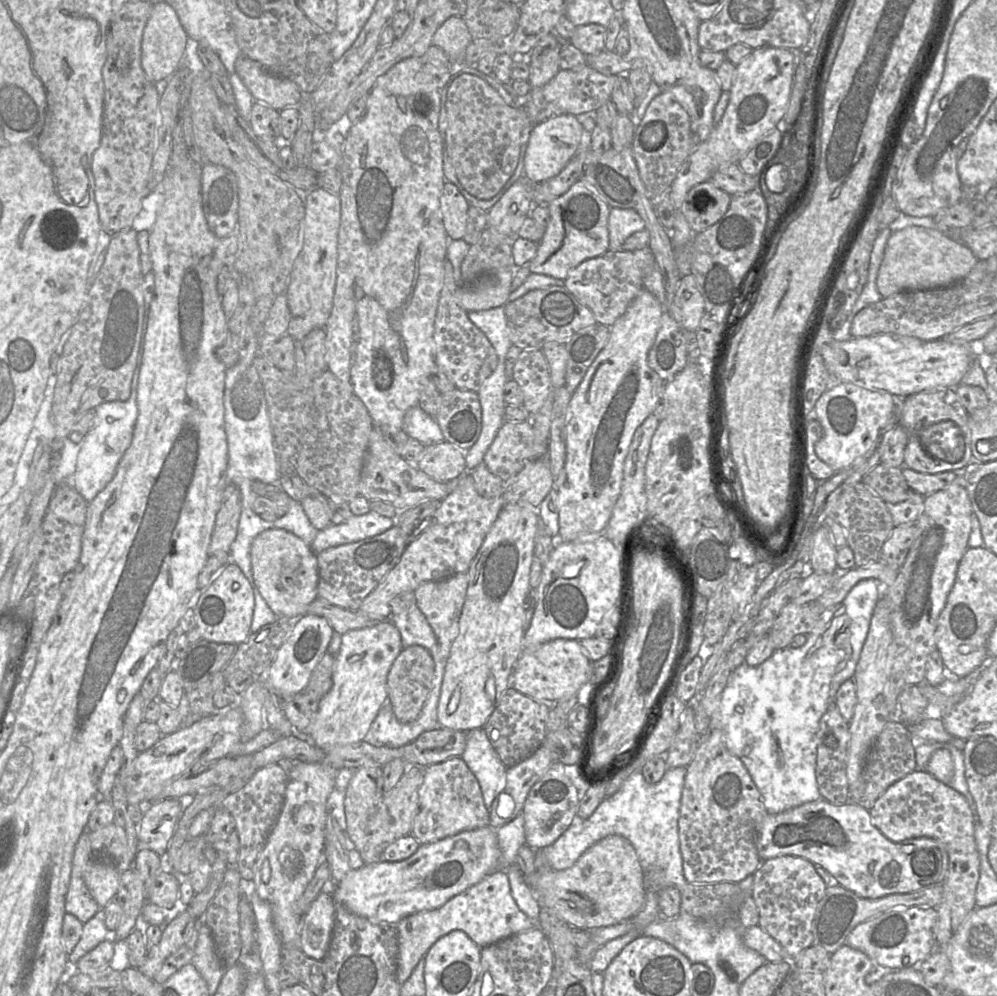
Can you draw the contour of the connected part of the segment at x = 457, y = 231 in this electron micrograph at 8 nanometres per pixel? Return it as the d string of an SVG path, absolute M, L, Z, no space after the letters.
M446 181L440 197L440 210L450 240L462 239L465 235L469 206L459 189Z

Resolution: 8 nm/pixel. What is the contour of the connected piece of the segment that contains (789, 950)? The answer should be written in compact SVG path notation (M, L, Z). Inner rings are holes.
M797 856L764 860L752 876L750 895L759 912L758 926L781 945L790 961L813 945L813 920L827 885L813 863Z

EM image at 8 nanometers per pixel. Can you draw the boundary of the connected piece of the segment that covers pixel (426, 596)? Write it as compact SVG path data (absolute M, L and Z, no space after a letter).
M456 573L440 581L424 582L414 591L416 606L431 626L442 656L448 659L450 648L459 633L459 620L468 588L468 573Z

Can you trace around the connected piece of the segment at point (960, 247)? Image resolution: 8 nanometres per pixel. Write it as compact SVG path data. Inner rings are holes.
M908 226L890 235L877 276L877 288L887 298L903 291L947 287L966 277L978 261L967 245L953 239L947 231L936 226Z

